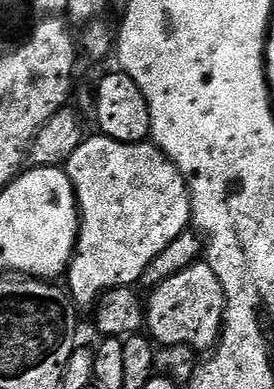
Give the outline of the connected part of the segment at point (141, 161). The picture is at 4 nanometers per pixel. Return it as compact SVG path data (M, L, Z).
M102 136L84 137L83 143L69 156L65 167L69 180L75 185L75 199L79 202L79 239L75 255L67 265L66 289L76 307L94 307L103 295L118 286L135 286L149 268L149 264L177 236L188 233L192 225L191 194L182 172L150 141L125 144Z

